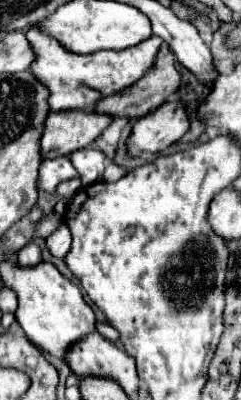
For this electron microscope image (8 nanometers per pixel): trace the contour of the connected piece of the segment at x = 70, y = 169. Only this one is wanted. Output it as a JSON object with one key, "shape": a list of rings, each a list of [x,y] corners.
{"shape":[[[68,155],[62,157],[62,159],[46,159],[42,163],[42,167],[40,167],[40,181],[38,181],[38,185],[40,185],[40,189],[54,193],[58,183],[70,181],[74,177],[80,177],[80,175],[78,175],[78,171],[72,165]]]}

